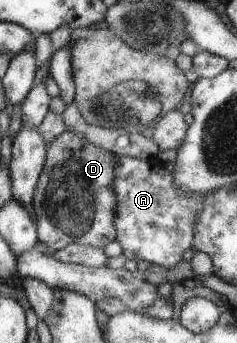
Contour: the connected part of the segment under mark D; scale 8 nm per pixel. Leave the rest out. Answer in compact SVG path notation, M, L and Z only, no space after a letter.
M66 129L49 142L32 208L39 241L57 251L70 243L103 249L117 240L115 222L119 204L114 190L115 156L72 129Z

